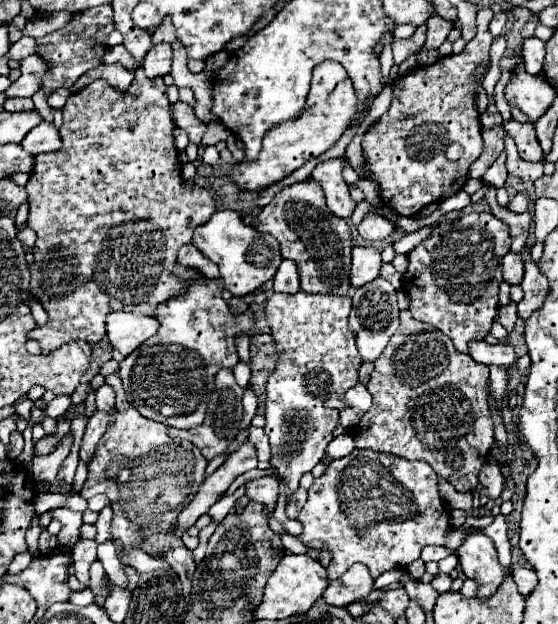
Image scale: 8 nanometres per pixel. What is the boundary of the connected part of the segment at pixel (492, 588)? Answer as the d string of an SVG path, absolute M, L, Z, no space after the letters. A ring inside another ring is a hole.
M470 528L466 532L466 538L458 548L458 560L462 572L468 578L478 580L478 598L494 594L510 572L510 568L502 568L498 564L494 542L480 528Z

